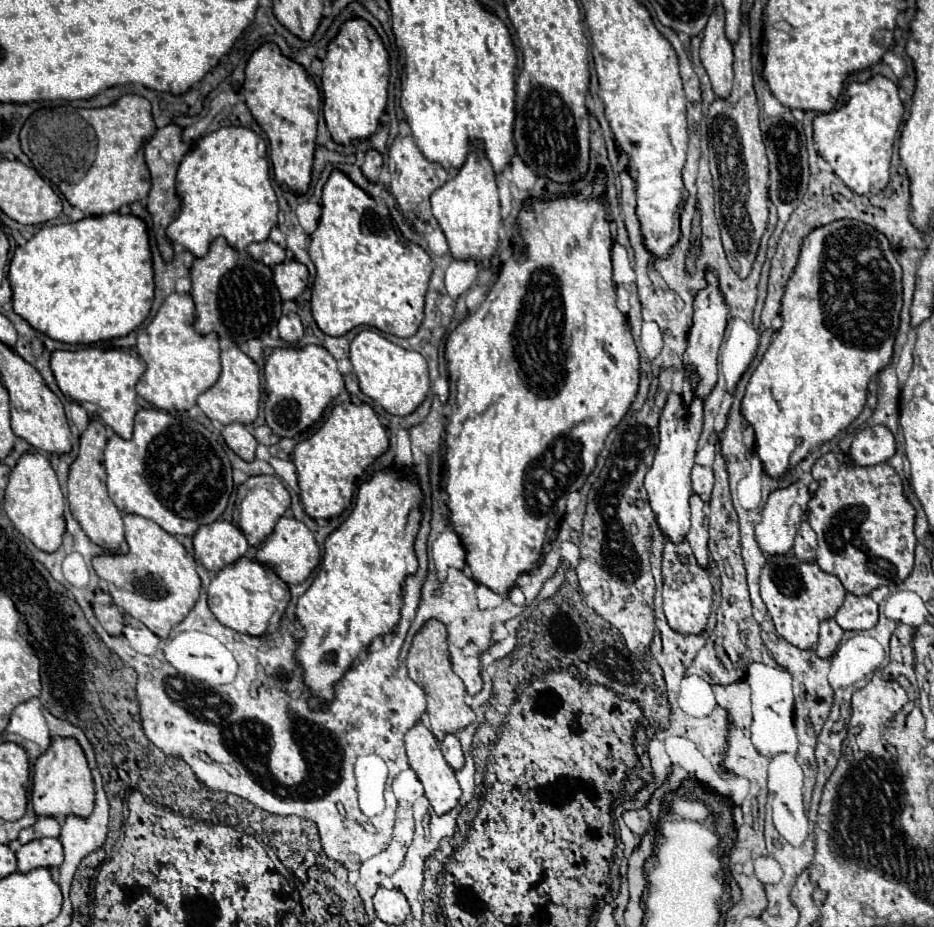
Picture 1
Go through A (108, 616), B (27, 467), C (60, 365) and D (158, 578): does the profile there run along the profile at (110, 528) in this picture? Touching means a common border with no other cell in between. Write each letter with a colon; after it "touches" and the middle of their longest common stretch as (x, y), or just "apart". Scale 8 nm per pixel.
A: apart
B: touches (66, 501)
C: touches (101, 422)
D: touches (124, 539)

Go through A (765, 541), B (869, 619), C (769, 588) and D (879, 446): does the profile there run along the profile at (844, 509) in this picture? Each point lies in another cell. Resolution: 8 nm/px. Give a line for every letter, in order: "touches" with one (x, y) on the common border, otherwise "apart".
A: touches (807, 504)
B: touches (857, 595)
C: touches (832, 575)
D: touches (864, 466)

